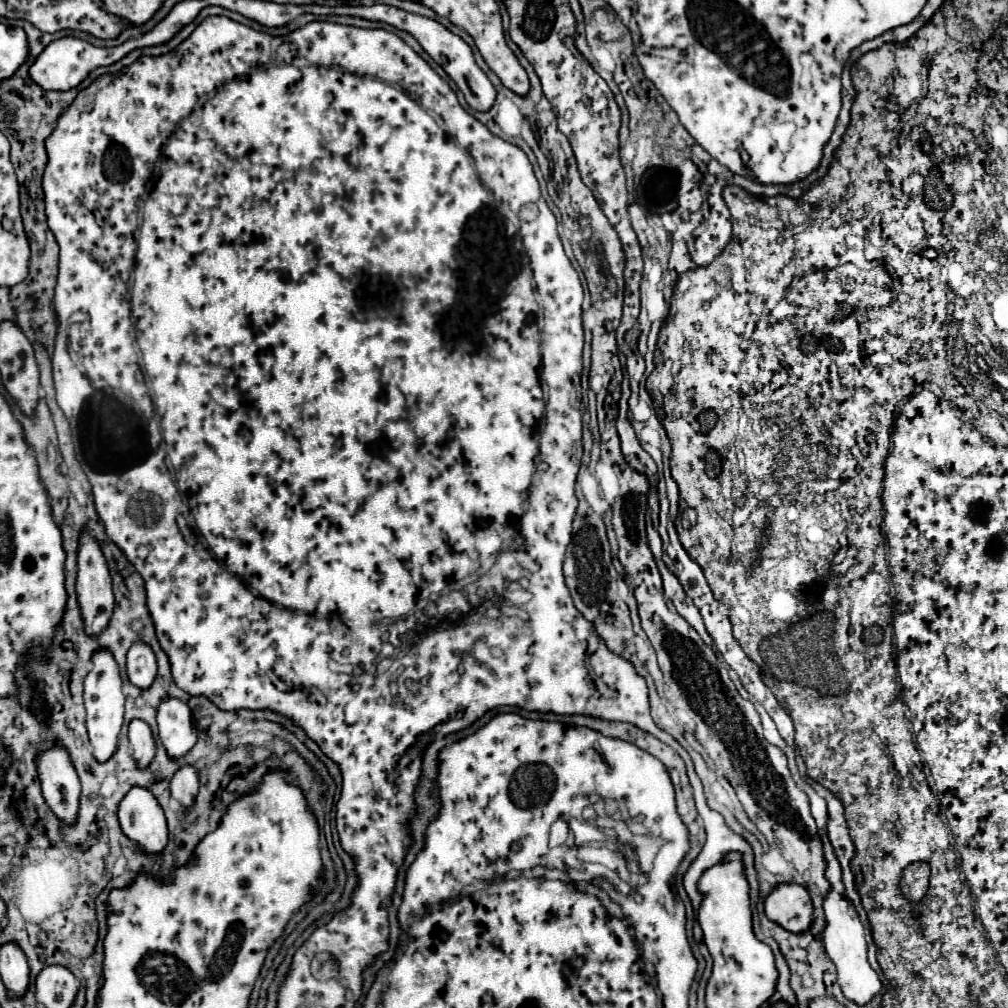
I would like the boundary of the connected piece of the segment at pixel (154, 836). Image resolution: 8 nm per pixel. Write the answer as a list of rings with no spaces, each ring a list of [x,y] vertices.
[[[133,787],[119,805],[121,831],[145,853],[161,853],[167,847],[167,823],[153,793]]]

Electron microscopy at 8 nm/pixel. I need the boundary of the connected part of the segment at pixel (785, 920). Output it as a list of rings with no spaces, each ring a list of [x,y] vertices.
[[[797,883],[779,885],[765,899],[765,913],[789,933],[805,933],[813,923],[813,903],[805,887]]]

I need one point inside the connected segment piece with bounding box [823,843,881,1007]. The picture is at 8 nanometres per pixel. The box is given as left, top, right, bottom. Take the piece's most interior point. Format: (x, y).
(844, 938)

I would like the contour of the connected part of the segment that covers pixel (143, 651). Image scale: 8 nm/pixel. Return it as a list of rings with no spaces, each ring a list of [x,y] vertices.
[[[133,645],[127,653],[127,677],[129,683],[139,689],[149,689],[157,675],[157,661],[155,653],[149,649],[149,645]]]

